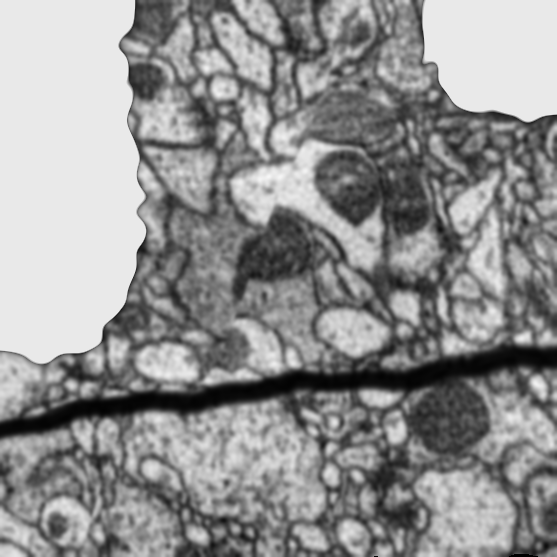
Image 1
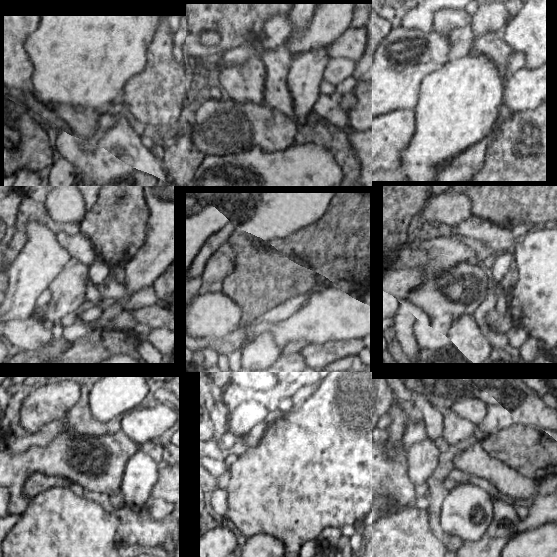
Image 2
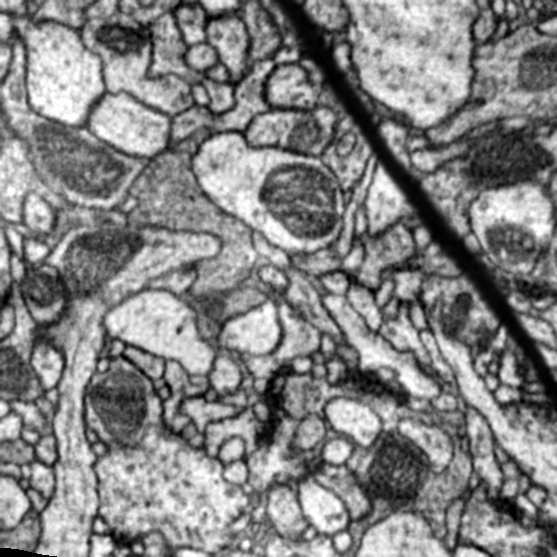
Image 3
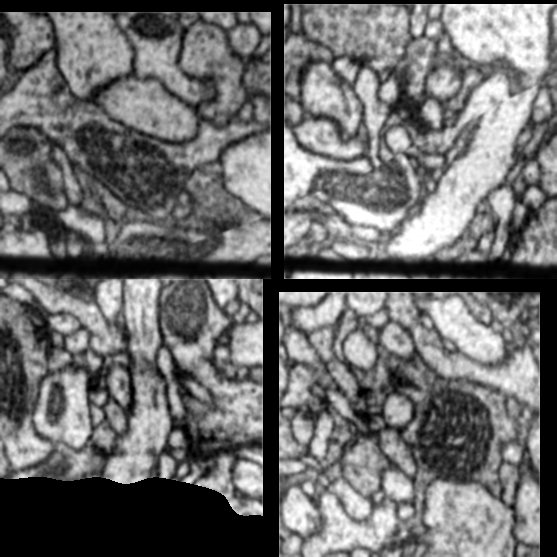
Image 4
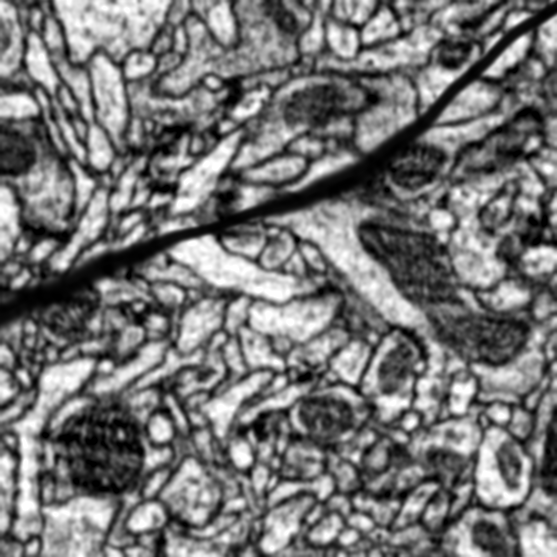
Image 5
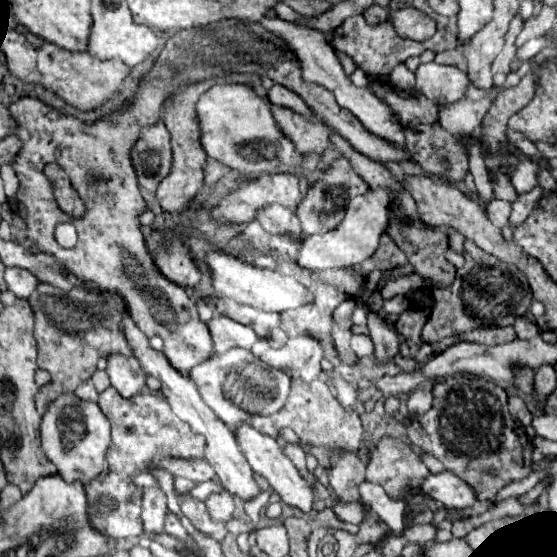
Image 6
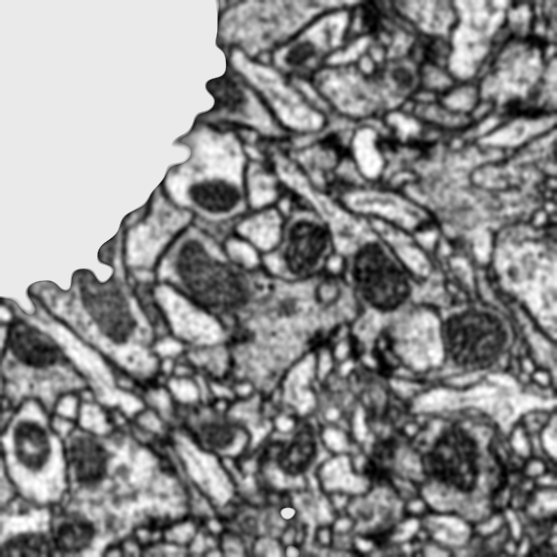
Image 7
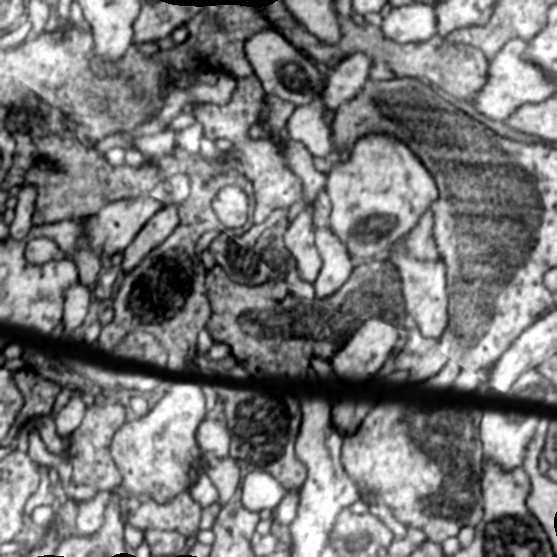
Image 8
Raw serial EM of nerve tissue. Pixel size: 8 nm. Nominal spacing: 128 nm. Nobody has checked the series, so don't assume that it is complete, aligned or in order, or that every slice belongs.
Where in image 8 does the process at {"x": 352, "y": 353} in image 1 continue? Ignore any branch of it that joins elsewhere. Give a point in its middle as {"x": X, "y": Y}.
{"x": 364, "y": 355}

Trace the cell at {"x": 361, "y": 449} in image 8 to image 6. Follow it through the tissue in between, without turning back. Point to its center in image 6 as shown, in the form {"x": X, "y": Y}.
{"x": 143, "y": 428}

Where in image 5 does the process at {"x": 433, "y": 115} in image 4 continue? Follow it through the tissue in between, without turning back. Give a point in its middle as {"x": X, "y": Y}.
{"x": 120, "y": 198}

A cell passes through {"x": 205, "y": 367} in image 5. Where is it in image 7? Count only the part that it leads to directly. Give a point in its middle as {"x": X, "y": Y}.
{"x": 297, "y": 384}

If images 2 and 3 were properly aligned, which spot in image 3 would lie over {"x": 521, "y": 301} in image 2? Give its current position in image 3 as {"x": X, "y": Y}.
{"x": 1, "y": 296}

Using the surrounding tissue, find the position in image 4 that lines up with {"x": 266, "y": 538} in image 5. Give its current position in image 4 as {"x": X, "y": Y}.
{"x": 292, "y": 500}

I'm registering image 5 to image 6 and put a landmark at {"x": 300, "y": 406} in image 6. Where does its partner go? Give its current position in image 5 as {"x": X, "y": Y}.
{"x": 278, "y": 434}

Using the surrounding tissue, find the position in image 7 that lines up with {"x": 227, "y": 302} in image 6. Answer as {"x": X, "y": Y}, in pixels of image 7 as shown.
{"x": 196, "y": 347}

